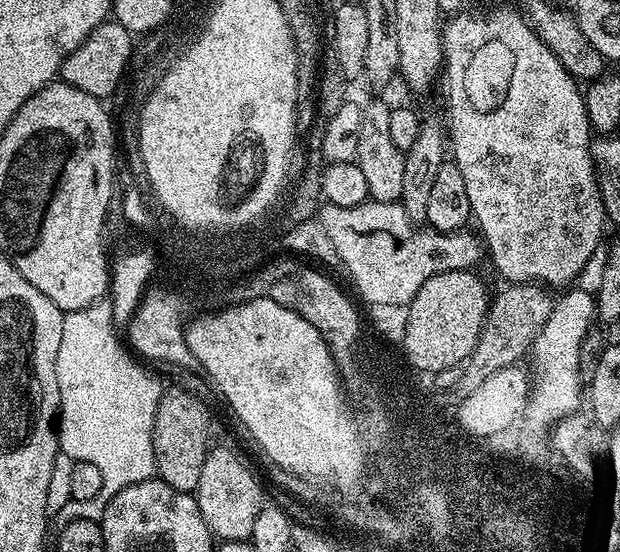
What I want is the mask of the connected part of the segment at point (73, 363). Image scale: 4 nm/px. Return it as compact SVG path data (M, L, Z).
M102 299L97 304L91 304L77 312L66 312L62 322L62 342L58 346L56 359L60 391L58 417L60 451L74 461L91 462L94 466L98 466L98 471L104 479L103 495L108 498L126 486L156 476L152 435L162 395L159 382L146 369L139 368L135 364L137 361L130 355L122 340L120 345L116 335L118 329L112 322L112 306L107 299Z

